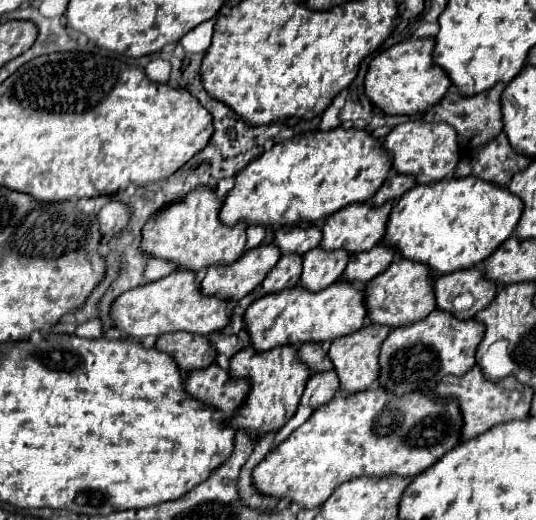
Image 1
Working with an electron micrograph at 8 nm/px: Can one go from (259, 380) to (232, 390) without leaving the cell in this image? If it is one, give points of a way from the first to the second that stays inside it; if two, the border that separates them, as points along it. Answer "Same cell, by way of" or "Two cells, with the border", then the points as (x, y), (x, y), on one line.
Two cells, with the border (227, 421), (234, 416), (235, 411), (241, 406), (245, 397), (247, 397), (250, 387), (248, 380), (231, 379), (228, 371)

